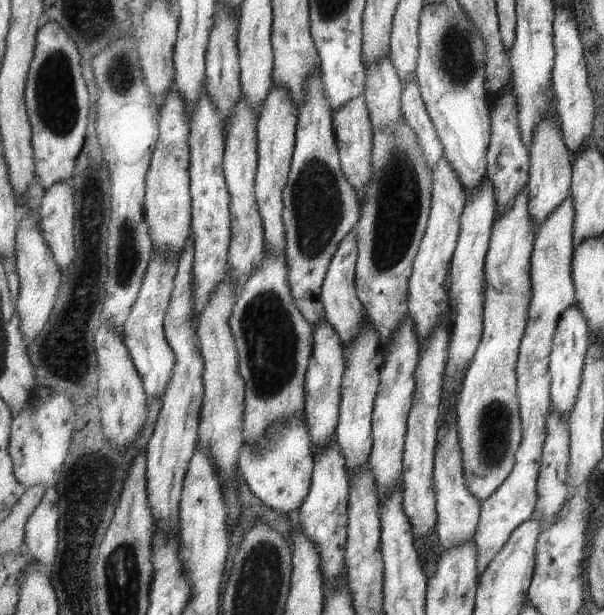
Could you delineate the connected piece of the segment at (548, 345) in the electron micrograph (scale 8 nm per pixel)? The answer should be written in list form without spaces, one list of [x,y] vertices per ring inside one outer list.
[[[572,195],[551,213],[534,240],[531,259],[531,280],[534,294],[528,316],[526,334],[519,351],[517,376],[518,399],[524,430],[522,447],[518,450],[514,471],[489,499],[483,500],[478,530],[474,541],[478,546],[478,573],[481,576],[503,550],[515,529],[525,521],[534,520],[538,504],[538,480],[542,468],[544,446],[548,437],[547,419],[553,412],[550,356],[555,333],[563,313],[577,305],[574,283],[574,222],[575,207]]]

